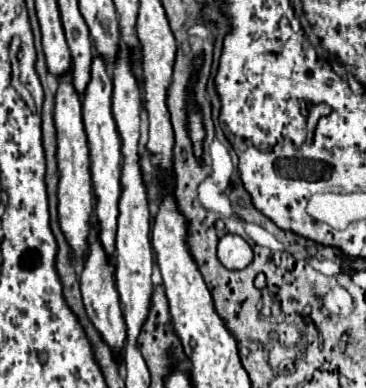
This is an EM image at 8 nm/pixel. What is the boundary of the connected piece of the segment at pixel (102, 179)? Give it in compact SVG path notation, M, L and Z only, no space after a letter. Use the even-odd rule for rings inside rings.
M94 55L90 67L90 81L82 93L82 111L84 127L88 135L90 159L92 159L92 185L96 195L96 219L98 219L98 237L108 255L114 255L114 235L116 235L116 217L118 217L118 197L120 197L120 137L112 117L112 79L108 75L102 55Z

